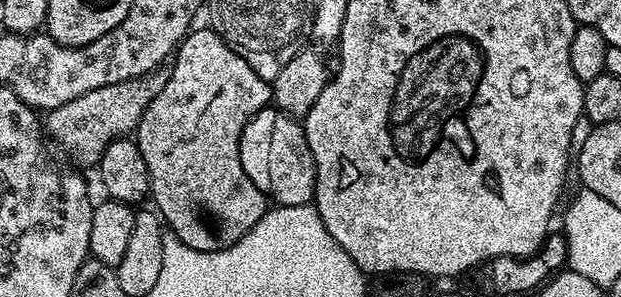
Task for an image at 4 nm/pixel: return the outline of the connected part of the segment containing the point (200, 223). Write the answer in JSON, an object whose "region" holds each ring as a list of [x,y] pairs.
{"region":[[[205,28],[205,30],[193,29],[185,36],[183,42],[176,47],[175,55],[170,62],[170,73],[166,80],[166,88],[162,88],[162,92],[158,92],[158,96],[154,96],[150,108],[146,108],[140,125],[134,131],[134,141],[136,147],[142,152],[142,160],[146,160],[151,201],[156,201],[154,203],[155,209],[158,211],[165,227],[175,234],[178,240],[182,240],[182,244],[202,252],[225,250],[227,246],[232,246],[238,240],[242,240],[242,236],[246,236],[246,232],[250,232],[250,228],[254,224],[258,224],[258,220],[262,220],[264,213],[270,209],[269,199],[257,188],[254,180],[250,180],[250,176],[246,176],[246,168],[242,168],[240,141],[248,121],[255,118],[257,112],[265,109],[271,102],[272,87],[269,79],[258,76],[258,72],[254,72],[254,68],[250,68],[250,64],[246,64],[246,60],[242,60],[242,56],[238,56],[238,52],[231,50],[215,30],[211,28]]]}

